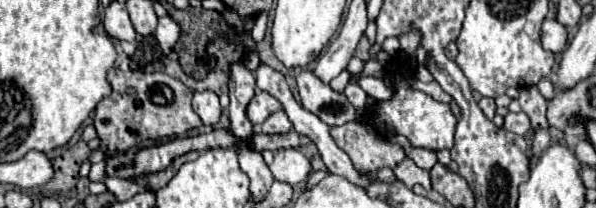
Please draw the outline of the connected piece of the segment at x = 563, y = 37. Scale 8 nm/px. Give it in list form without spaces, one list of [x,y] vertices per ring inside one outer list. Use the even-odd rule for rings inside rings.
[[[545,19],[541,29],[541,43],[551,53],[561,53],[567,45],[567,29],[557,19]]]

